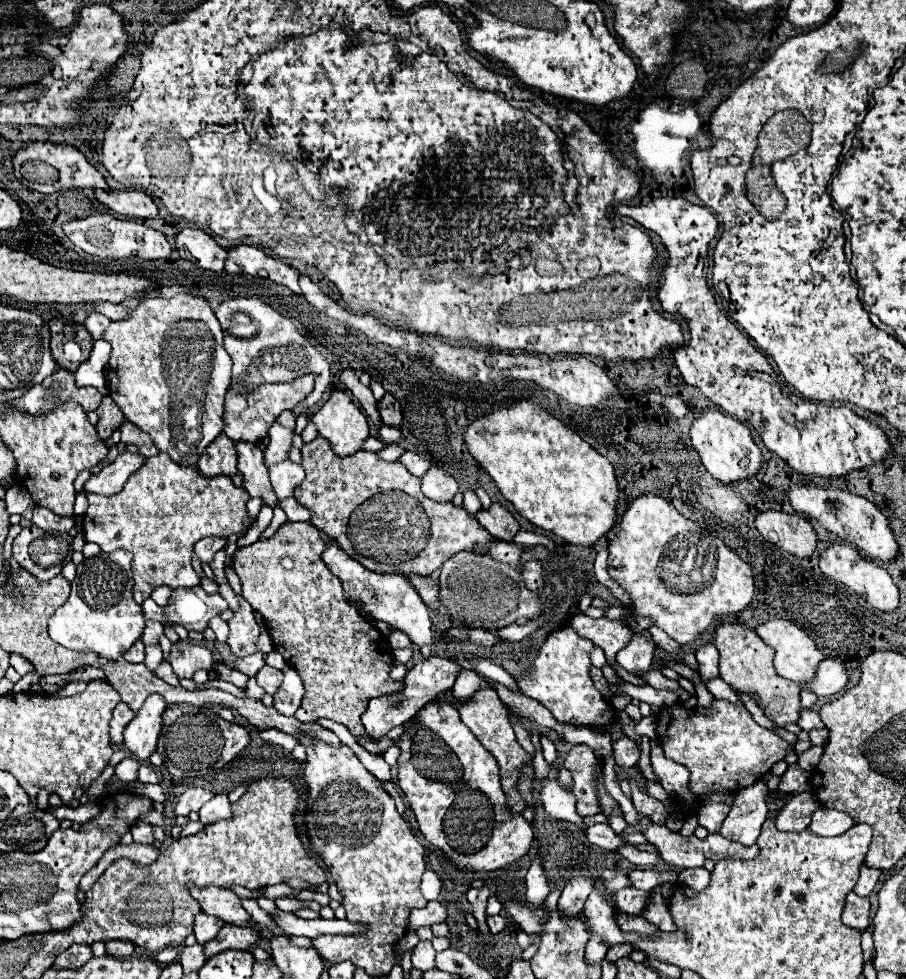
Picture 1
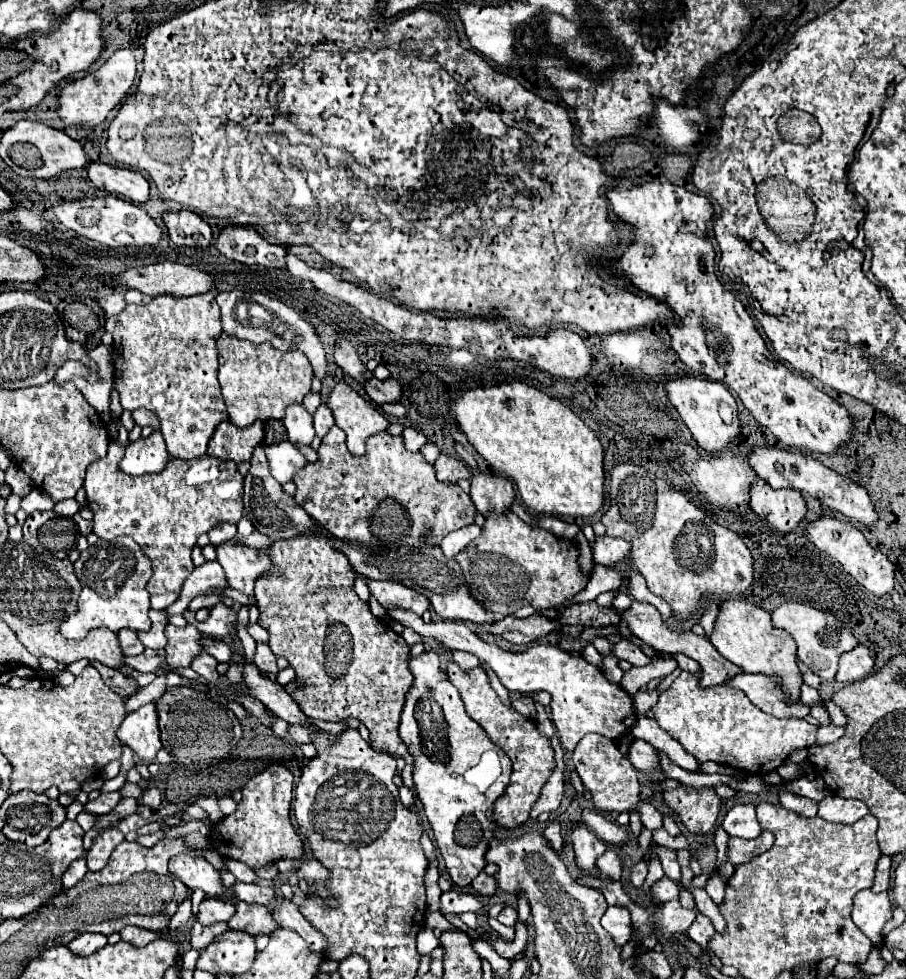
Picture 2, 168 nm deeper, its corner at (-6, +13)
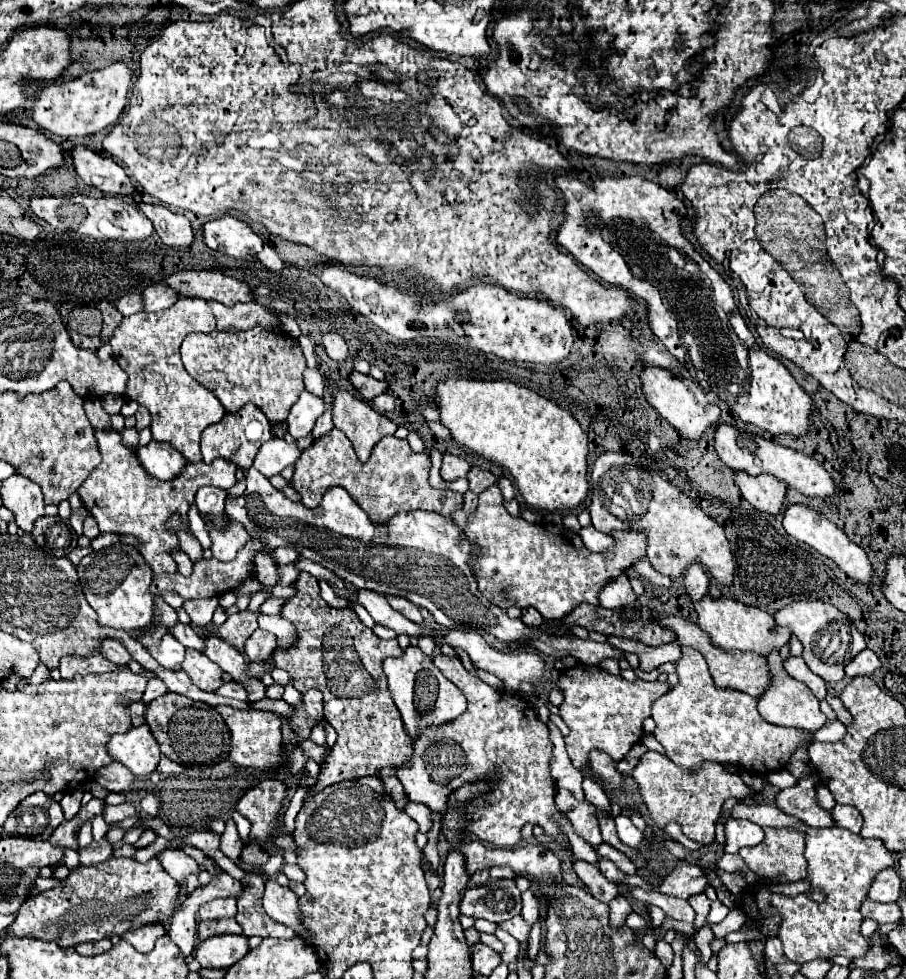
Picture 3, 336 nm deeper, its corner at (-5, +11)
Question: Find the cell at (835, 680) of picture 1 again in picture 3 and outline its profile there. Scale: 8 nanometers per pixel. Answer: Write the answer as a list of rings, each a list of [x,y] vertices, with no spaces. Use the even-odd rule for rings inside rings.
[[[864,649],[864,651],[860,651],[860,653],[844,667],[844,673],[846,673],[848,679],[854,679],[854,677],[858,677],[858,675],[872,675],[878,667],[880,667],[880,661],[878,661],[878,657],[874,655],[874,651]]]

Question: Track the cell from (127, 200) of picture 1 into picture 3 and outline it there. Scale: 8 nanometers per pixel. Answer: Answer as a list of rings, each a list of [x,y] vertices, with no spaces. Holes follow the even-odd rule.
[[[76,145],[72,149],[72,157],[76,173],[90,187],[96,187],[108,195],[122,195],[122,197],[134,193],[132,179],[126,175],[124,167],[120,167],[110,157],[102,157],[84,145]]]

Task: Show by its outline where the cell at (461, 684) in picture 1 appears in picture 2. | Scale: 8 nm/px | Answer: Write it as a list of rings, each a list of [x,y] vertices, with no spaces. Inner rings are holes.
[[[453,651],[451,657],[453,657],[453,661],[455,661],[461,669],[465,669],[465,671],[479,665],[479,659],[477,659],[475,655],[471,655],[471,653],[465,653],[465,651]]]

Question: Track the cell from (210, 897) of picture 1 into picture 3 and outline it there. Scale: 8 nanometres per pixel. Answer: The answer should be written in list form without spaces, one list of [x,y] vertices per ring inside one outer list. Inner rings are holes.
[[[166,849],[158,853],[158,859],[166,869],[166,873],[176,881],[186,881],[190,875],[198,877],[202,873],[198,863],[190,855],[186,855],[182,849]]]

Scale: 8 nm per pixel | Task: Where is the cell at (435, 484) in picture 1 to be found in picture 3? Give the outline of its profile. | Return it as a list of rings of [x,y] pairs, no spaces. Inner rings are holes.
[[[444,453],[442,467],[440,467],[440,477],[444,481],[456,481],[460,477],[466,477],[468,471],[470,471],[470,465],[464,459],[450,455],[450,453]]]

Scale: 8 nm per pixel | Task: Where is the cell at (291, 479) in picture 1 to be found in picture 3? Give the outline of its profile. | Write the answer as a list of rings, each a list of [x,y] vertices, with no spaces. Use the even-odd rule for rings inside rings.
[[[270,439],[260,447],[254,459],[254,467],[264,477],[272,477],[272,475],[282,473],[286,465],[296,463],[298,457],[300,457],[300,449],[296,447],[296,443],[290,445],[284,439]]]

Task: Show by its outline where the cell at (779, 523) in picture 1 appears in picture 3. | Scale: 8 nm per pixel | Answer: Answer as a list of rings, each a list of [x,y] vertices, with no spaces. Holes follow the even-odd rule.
[[[736,473],[736,485],[740,487],[740,493],[754,509],[770,515],[778,515],[784,509],[786,485],[776,477],[770,477],[766,473],[756,477]]]

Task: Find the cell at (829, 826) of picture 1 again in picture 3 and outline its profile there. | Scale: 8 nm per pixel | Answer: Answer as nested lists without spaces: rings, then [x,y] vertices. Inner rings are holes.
[[[836,805],[832,811],[830,811],[834,823],[838,827],[844,827],[844,829],[850,829],[854,833],[860,833],[860,827],[862,827],[862,815],[856,807],[852,805]]]

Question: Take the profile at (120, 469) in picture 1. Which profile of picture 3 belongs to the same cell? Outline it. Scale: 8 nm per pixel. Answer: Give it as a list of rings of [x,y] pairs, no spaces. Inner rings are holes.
[[[150,441],[148,445],[138,447],[136,457],[146,473],[160,481],[174,479],[182,471],[182,465],[186,465],[186,459],[172,445],[162,441]]]

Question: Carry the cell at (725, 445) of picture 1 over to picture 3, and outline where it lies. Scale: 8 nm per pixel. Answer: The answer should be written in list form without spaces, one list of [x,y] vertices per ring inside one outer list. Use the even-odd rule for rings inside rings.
[[[648,367],[644,369],[642,377],[642,385],[644,385],[644,393],[646,399],[650,401],[650,405],[654,409],[658,409],[658,413],[676,429],[680,429],[680,435],[692,441],[700,441],[706,431],[714,425],[718,425],[720,419],[720,407],[716,403],[710,403],[704,395],[704,391],[698,387],[698,383],[694,383],[692,379],[686,377],[676,377],[670,371],[658,369],[658,367]]]

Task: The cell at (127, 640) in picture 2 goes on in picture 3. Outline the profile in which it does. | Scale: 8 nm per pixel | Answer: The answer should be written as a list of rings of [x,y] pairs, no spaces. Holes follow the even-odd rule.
[[[104,639],[102,645],[100,645],[100,653],[106,655],[112,663],[118,663],[118,665],[128,665],[132,661],[132,655],[116,639]]]

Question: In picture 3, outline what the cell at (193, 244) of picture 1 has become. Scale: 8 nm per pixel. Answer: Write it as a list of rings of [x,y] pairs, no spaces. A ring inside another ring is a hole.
[[[140,203],[140,209],[154,223],[154,229],[160,235],[162,243],[176,245],[176,247],[192,245],[194,231],[192,231],[192,223],[188,217],[184,217],[180,213],[172,213],[170,209],[166,209],[162,205]]]

